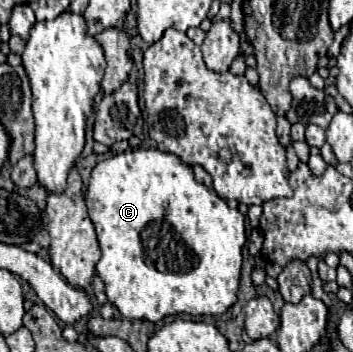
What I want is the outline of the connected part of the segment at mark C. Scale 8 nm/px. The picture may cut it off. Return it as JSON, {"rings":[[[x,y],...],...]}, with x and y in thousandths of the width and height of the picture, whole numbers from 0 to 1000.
{"rings":[[[422,420],[326,438],[280,460],[252,506],[241,580],[292,722],[275,744],[275,778],[297,801],[309,858],[354,903],[450,915],[496,892],[620,898],[671,858],[688,699],[700,688],[694,614],[649,591],[609,540],[558,517],[547,477],[507,443]]]}

